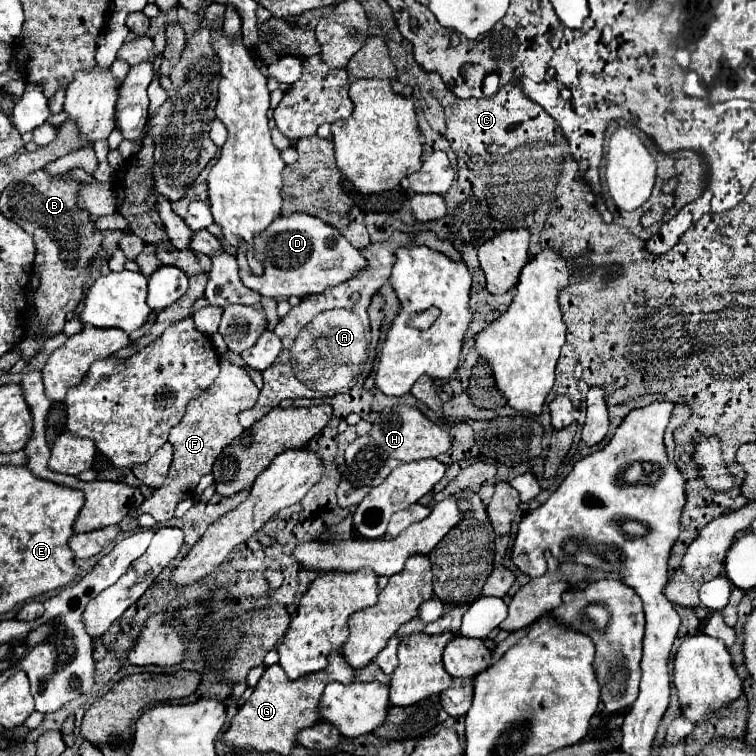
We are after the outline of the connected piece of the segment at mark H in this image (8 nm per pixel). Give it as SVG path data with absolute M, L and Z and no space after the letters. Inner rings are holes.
M397 405L391 409L383 409L383 421L375 419L373 429L357 437L355 443L351 443L345 449L345 479L341 479L337 489L337 501L341 507L357 507L357 503L363 501L363 497L377 485L381 485L387 475L409 461L427 459L427 457L439 457L451 447L451 435L449 431L441 429L437 423L427 419L419 409L409 405Z

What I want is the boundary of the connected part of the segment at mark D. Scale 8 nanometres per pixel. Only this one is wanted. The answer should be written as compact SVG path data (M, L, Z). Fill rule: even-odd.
M293 213L289 217L277 217L267 231L263 231L253 245L255 257L263 261L265 273L261 277L253 275L245 251L237 253L239 261L239 273L245 287L257 291L265 297L307 297L313 293L321 293L331 285L339 285L351 277L355 277L359 271L367 269L367 259L361 255L359 249L355 249L339 229L323 223L321 219L315 219L307 213Z

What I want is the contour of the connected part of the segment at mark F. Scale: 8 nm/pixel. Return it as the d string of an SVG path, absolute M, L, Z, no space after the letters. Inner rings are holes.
M215 333L211 341L213 341L213 347L215 347L215 351L219 355L219 361L221 361L219 363L221 373L213 381L213 385L203 391L203 395L189 401L183 423L175 425L169 431L169 441L173 443L173 461L171 461L171 467L169 467L169 475L165 477L163 485L159 489L155 489L155 493L149 499L145 499L141 503L141 507L137 507L129 513L131 517L139 517L143 513L149 513L159 523L171 519L177 503L187 499L187 497L195 497L195 489L197 489L201 477L211 471L219 453L235 437L239 437L243 433L243 427L241 427L237 415L243 409L249 409L249 407L255 405L255 401L259 397L259 389L255 387L255 383L251 381L251 377L245 373L243 367L237 367L237 365L233 365L225 359L227 345L225 345L223 337L219 333Z

